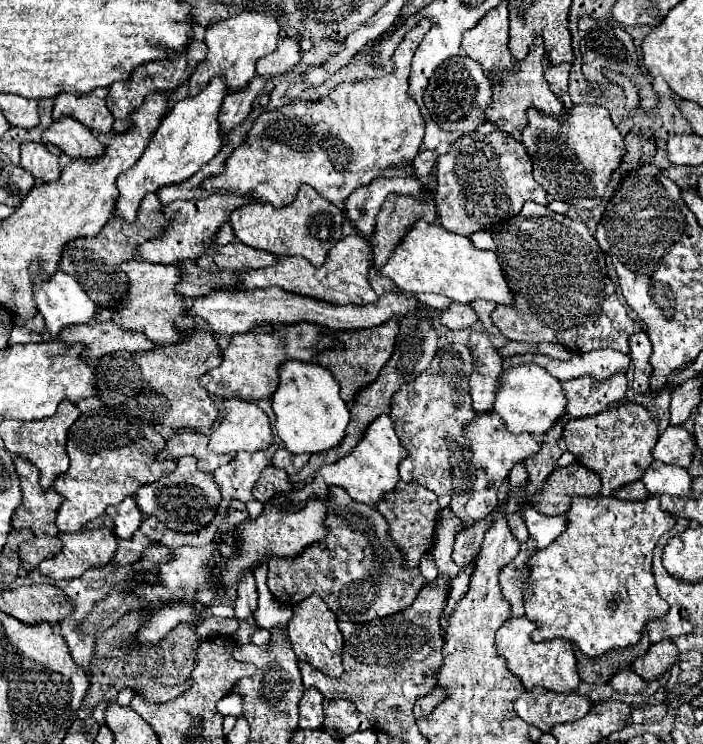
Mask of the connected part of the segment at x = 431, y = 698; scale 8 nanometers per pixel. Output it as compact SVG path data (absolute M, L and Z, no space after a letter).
M433 688L433 692L431 692L429 696L417 700L417 704L415 704L415 708L413 708L415 718L425 718L425 716L429 716L429 714L433 712L433 708L443 700L443 696L445 696L445 694L443 694L441 688Z

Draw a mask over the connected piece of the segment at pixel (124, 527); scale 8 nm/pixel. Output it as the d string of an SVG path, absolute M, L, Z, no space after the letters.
M125 498L121 504L117 506L109 506L107 514L113 518L115 522L115 534L119 538L133 538L135 530L141 526L143 522L143 514L135 504L135 498Z

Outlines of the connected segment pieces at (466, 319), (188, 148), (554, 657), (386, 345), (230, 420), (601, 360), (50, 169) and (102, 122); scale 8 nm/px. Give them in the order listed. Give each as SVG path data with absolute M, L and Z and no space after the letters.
M451 304L449 308L441 310L439 322L441 322L441 326L445 326L445 328L449 328L453 332L467 330L477 322L477 314L467 304Z
M211 80L197 96L185 98L173 106L169 114L161 120L159 128L151 136L151 142L143 150L143 156L135 162L133 168L123 172L117 180L119 196L115 200L113 216L123 222L135 222L137 210L145 194L157 192L163 186L179 184L191 178L201 166L205 166L221 150L221 134L217 132L217 116L221 102L225 98L225 82Z
M509 618L499 630L497 630L497 652L509 662L509 670L523 682L525 690L531 690L533 686L543 686L545 690L571 694L579 686L577 676L577 660L573 654L573 648L567 640L549 640L549 642L533 642L531 632L535 630L535 622L529 618Z
M389 320L389 324L383 324L381 328L371 328L371 330L357 330L357 332L337 332L333 334L335 338L339 338L345 348L343 350L325 350L317 356L317 362L327 368L335 380L339 380L341 384L341 398L351 404L357 396L359 390L363 390L365 386L369 386L377 376L379 370L389 362L393 350L395 350L395 338L399 334L399 324L397 320Z
M225 400L225 418L223 422L211 432L211 440L209 440L209 450L217 452L217 454L235 454L235 452L257 452L257 450L265 450L273 444L273 432L271 432L271 424L269 424L269 416L257 408L253 402L247 400Z
M593 350L587 354L573 354L569 362L553 360L545 354L519 354L503 360L503 370L515 368L519 364L539 364L557 380L573 380L581 376L591 376L595 380L607 380L617 372L629 370L629 356L615 350Z
M25 142L21 144L21 168L31 172L41 182L55 182L61 176L57 156L53 156L43 144Z
M97 88L87 96L73 96L73 94L61 94L55 98L53 106L53 120L59 120L61 116L71 116L77 122L81 122L85 128L107 134L113 128L113 116L107 110L107 88Z

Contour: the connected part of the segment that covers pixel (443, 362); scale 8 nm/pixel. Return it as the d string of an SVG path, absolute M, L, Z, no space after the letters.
M449 344L437 350L429 368L421 372L413 382L403 384L391 400L391 420L401 446L409 456L399 464L403 482L415 480L431 492L443 496L467 494L473 488L473 464L471 444L463 434L463 428L475 418L469 396L469 376L473 374L473 358L467 346Z

